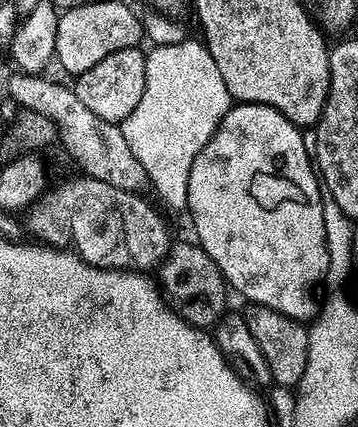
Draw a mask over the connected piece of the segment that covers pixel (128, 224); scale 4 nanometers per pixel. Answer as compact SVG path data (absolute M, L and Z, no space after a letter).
M78 177L79 179L71 179L68 183L63 183L60 187L55 187L48 190L46 193L39 196L25 211L25 227L28 232L31 231L36 240L42 241L47 245L69 245L70 250L79 255L89 265L100 267L101 269L109 269L110 271L138 271L140 273L151 273L158 268L159 264L167 258L167 253L171 249L173 236L167 232L167 223L142 199L142 194L134 191L126 191L125 189L117 189L117 185L109 185L105 181L97 181L96 179L88 179L86 177Z

